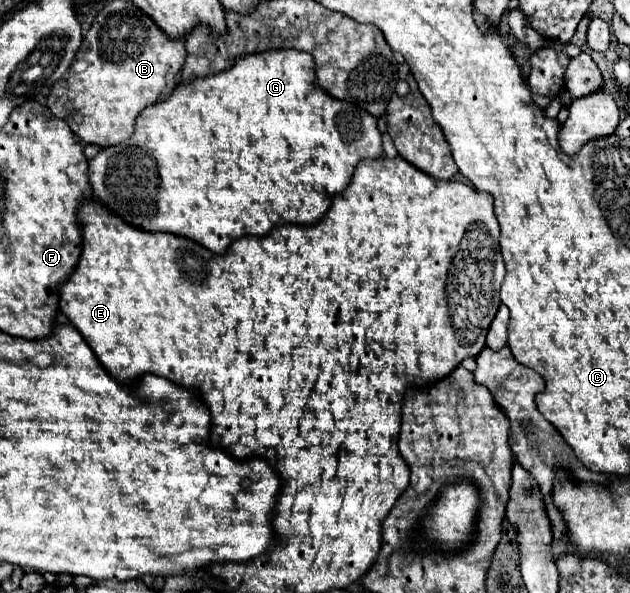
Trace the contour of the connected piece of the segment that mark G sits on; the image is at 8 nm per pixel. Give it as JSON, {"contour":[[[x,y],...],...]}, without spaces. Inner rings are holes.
{"contour":[[[278,49],[278,51],[264,51],[256,55],[244,55],[234,63],[232,69],[206,79],[196,79],[190,85],[178,85],[174,95],[166,101],[158,101],[152,107],[146,107],[136,119],[134,135],[124,141],[122,145],[104,147],[94,159],[88,163],[88,175],[94,189],[94,197],[98,203],[106,203],[114,215],[122,215],[126,223],[132,227],[142,227],[144,231],[166,231],[172,235],[186,235],[186,239],[194,239],[202,247],[212,253],[226,253],[230,243],[244,235],[266,235],[276,225],[314,225],[318,223],[326,211],[330,209],[332,197],[342,193],[348,187],[356,165],[362,159],[380,159],[382,157],[382,135],[376,127],[376,117],[368,111],[338,101],[326,91],[318,91],[314,87],[314,59],[308,53],[296,49]]]}

